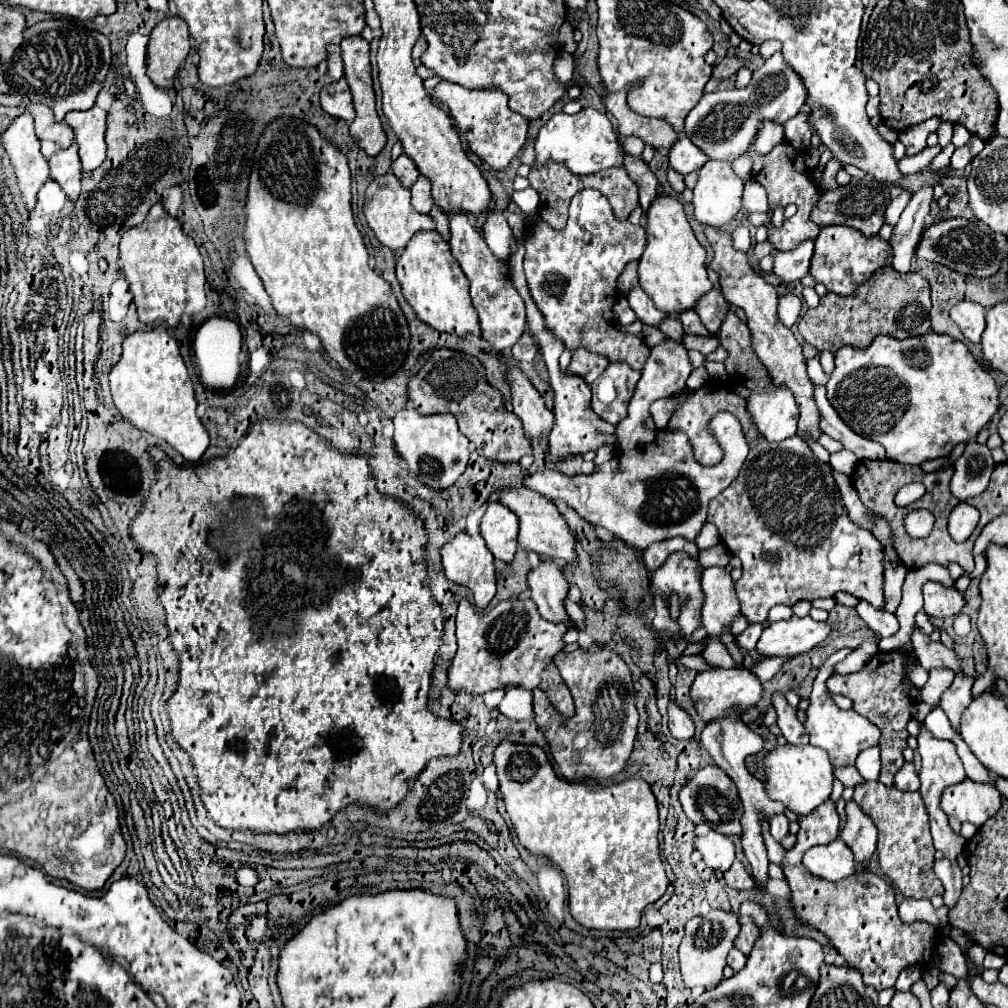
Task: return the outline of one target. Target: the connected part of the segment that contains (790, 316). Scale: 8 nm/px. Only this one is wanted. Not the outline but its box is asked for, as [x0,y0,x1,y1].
[779,294,801,328]

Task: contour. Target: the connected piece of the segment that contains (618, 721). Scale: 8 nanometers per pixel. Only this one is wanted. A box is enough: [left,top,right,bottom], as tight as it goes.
[533,644,639,780]

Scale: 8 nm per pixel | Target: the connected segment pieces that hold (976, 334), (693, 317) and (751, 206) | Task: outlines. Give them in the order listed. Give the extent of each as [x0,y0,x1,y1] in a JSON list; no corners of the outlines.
[[951,300,985,344],[677,310,709,336],[743,178,769,212]]

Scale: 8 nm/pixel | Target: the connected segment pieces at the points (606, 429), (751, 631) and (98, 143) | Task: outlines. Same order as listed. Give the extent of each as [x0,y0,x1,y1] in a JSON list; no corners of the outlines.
[[509,240,617,464],[737,624,763,650],[65,106,107,172]]

